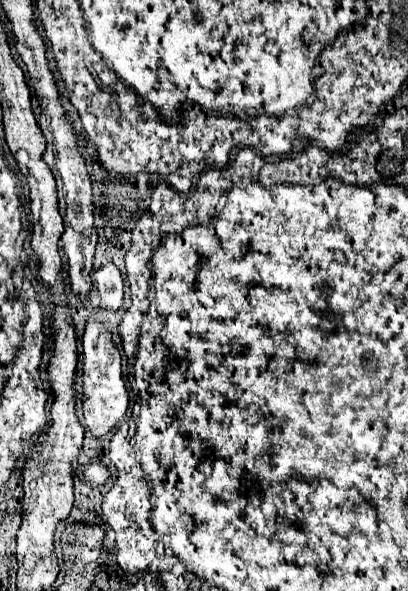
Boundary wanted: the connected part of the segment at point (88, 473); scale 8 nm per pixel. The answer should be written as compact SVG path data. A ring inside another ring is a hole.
M93 458L91 464L85 466L85 480L89 486L101 486L107 482L107 478L109 478L109 470L99 458Z

